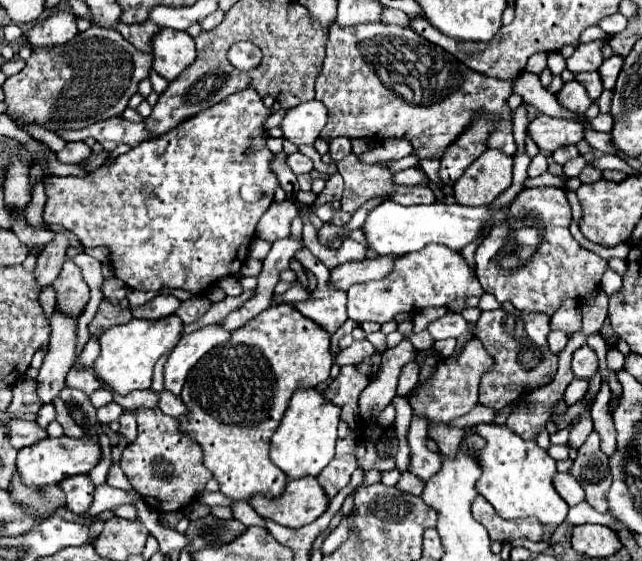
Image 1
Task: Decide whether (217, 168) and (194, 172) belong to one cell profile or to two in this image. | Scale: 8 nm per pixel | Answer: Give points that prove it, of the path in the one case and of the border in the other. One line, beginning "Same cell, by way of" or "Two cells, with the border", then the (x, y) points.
Same cell, by way of (206, 168)

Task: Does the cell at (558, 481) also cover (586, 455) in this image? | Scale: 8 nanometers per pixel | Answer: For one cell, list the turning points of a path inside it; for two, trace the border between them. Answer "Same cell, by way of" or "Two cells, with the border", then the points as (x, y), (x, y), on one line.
Two cells, with the border (568, 473), (571, 474), (571, 476), (575, 478), (577, 482), (579, 482), (581, 488), (583, 488), (584, 493), (586, 494), (585, 501)

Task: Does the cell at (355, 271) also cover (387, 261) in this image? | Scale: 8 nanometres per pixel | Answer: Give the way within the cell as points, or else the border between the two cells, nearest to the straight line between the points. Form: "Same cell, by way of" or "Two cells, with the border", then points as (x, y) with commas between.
Same cell, by way of (372, 270)

